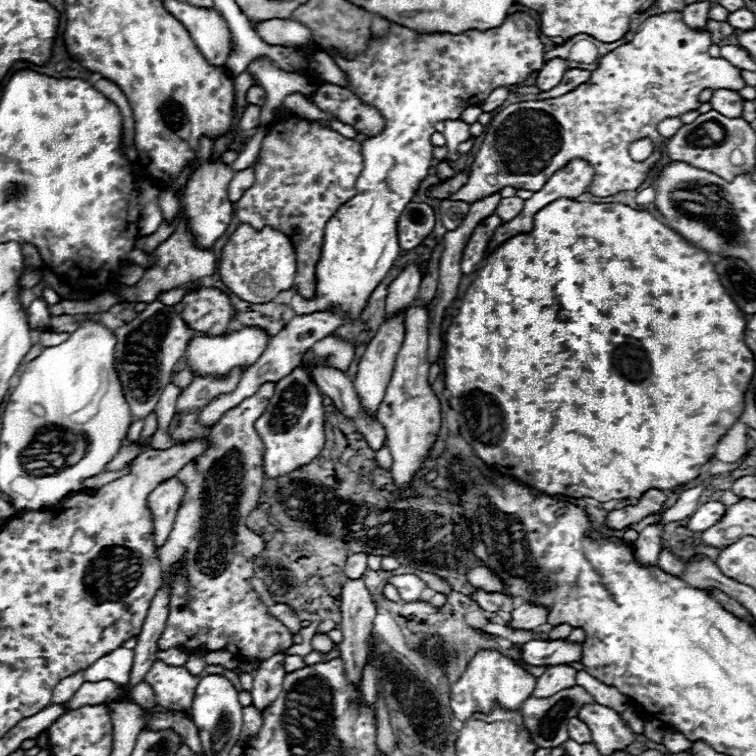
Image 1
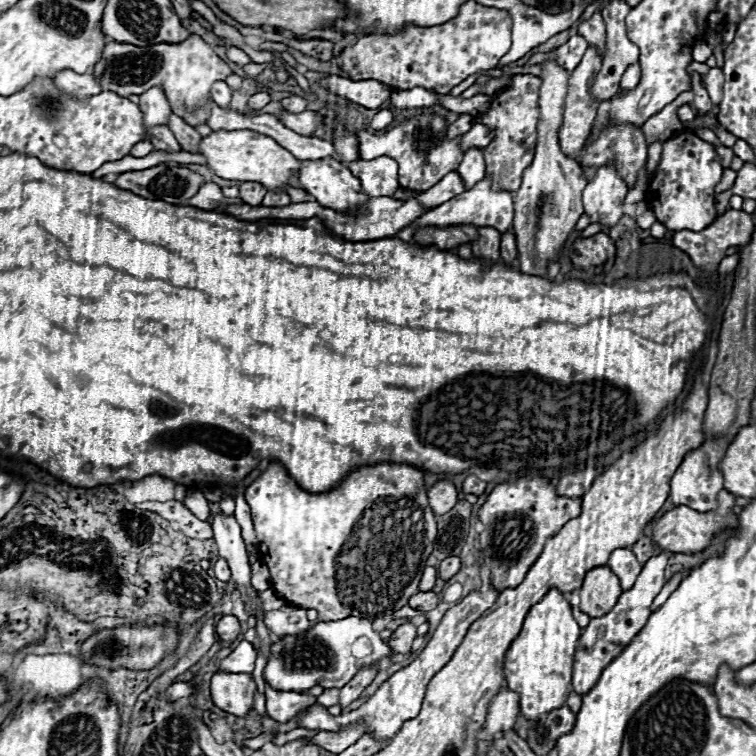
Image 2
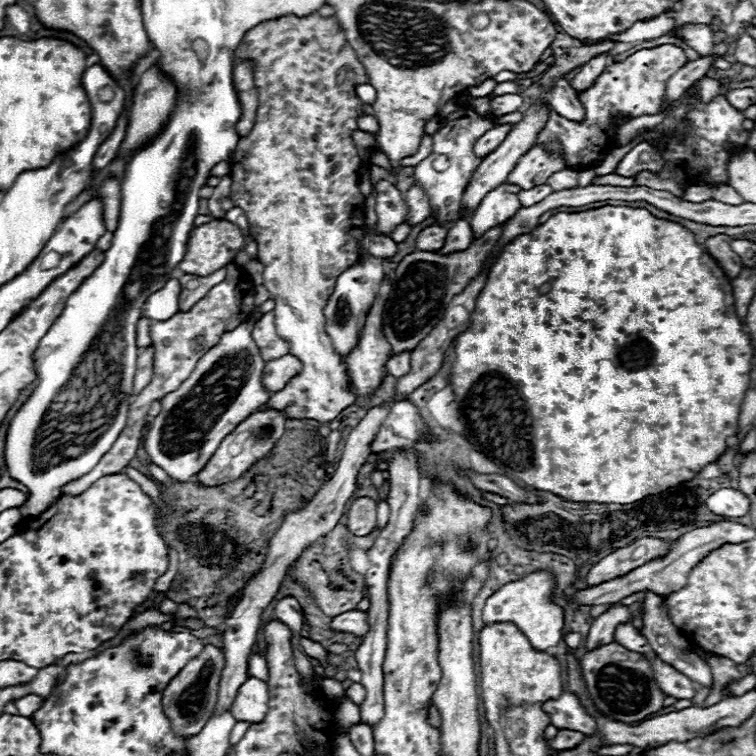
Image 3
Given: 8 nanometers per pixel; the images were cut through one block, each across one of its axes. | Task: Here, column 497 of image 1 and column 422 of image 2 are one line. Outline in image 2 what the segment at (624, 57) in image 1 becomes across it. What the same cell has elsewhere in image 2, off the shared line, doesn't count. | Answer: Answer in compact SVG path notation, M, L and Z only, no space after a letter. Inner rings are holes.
M422 114L414 116L412 120L386 130L384 134L370 134L362 130L358 134L360 138L360 158L372 160L378 156L390 156L400 164L400 186L406 190L424 192L432 188L444 174L456 170L456 166L462 162L462 150L460 150L460 138L448 140L446 138L448 122L442 116L436 114Z

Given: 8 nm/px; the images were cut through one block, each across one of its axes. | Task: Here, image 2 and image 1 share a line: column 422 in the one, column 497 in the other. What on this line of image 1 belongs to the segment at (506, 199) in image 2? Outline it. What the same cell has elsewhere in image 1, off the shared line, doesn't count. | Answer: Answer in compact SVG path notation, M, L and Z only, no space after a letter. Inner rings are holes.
M492 214L492 216L488 216L488 218L484 218L484 220L476 226L476 230L472 232L472 236L470 236L470 240L468 240L466 248L464 248L464 254L462 254L460 268L462 268L464 274L474 272L476 264L482 262L482 258L484 258L484 250L486 250L490 238L492 238L496 226L500 226L500 222L502 222L500 216Z

